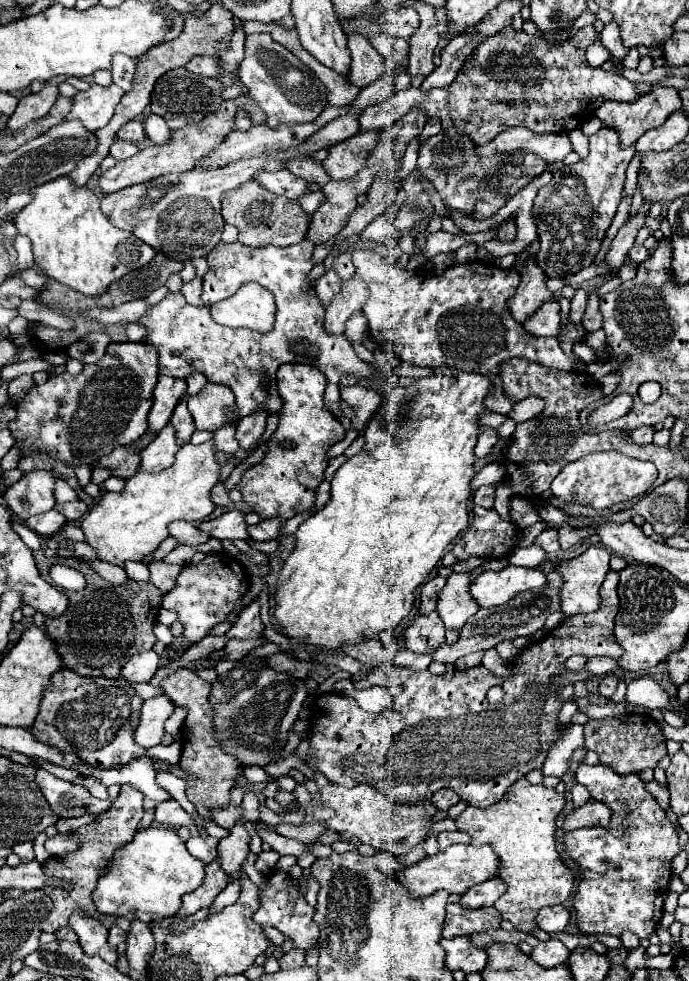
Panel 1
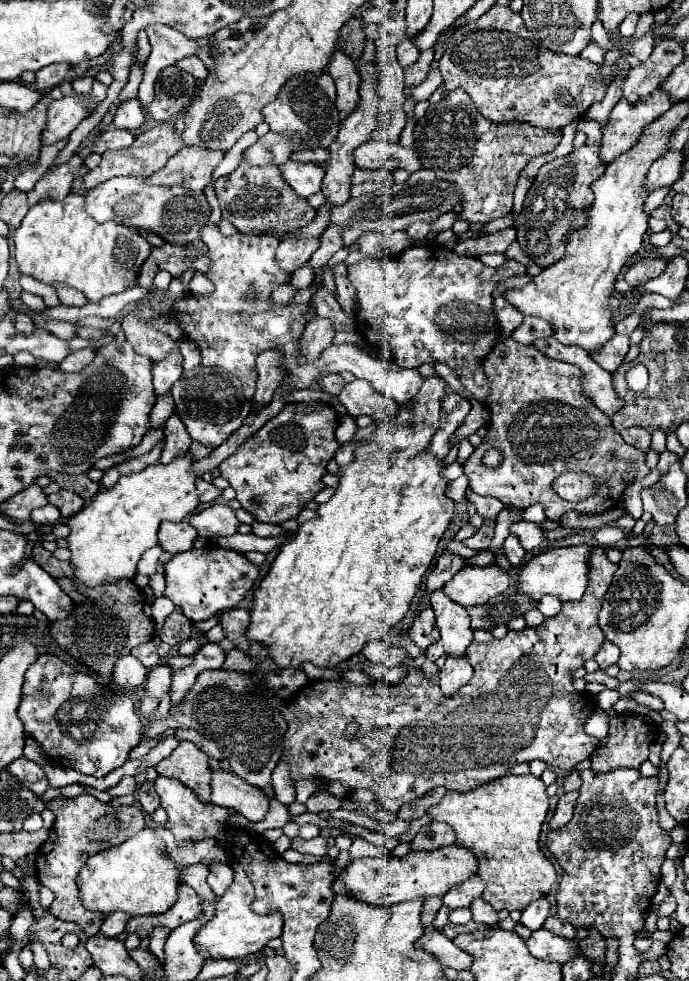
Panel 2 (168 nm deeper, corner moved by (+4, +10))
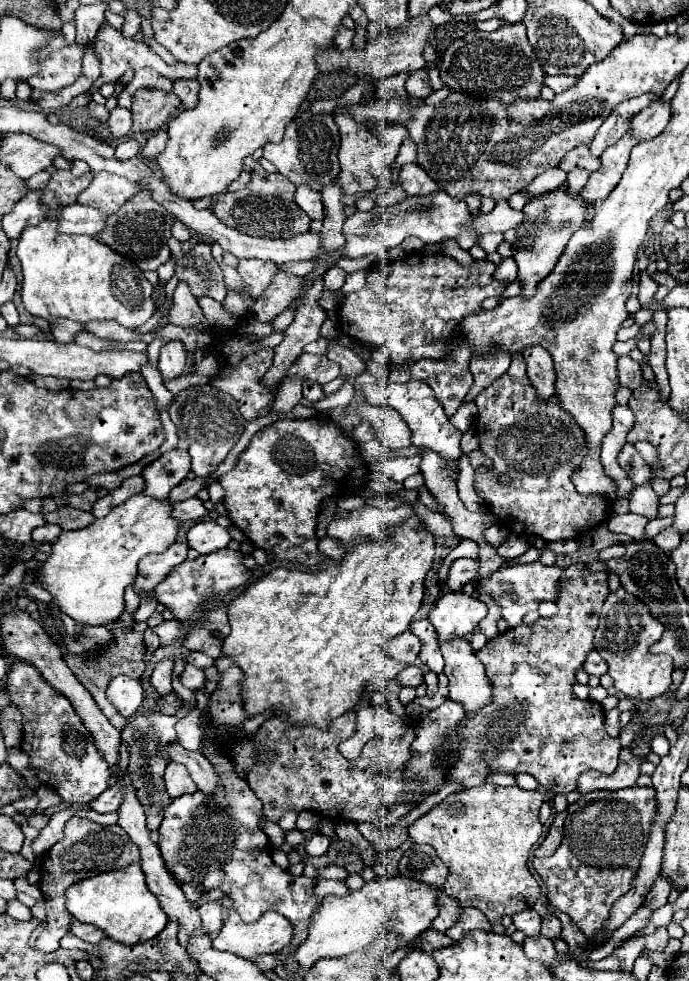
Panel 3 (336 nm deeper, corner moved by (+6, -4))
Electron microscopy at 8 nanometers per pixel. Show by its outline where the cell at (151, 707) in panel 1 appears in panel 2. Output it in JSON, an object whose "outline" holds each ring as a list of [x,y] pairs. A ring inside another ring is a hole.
{"outline":[[[165,664],[155,666],[149,674],[147,674],[147,682],[145,682],[145,692],[147,696],[161,700],[163,694],[167,694],[171,688],[171,668]]]}

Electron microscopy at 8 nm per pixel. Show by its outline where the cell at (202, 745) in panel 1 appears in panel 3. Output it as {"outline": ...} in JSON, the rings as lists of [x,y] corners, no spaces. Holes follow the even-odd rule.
{"outline":[[[169,762],[165,768],[165,786],[171,798],[179,798],[183,794],[197,792],[197,786],[193,784],[187,768],[177,762]]]}

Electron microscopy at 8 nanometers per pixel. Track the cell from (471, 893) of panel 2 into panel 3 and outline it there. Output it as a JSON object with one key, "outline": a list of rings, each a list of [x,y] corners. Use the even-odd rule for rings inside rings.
{"outline":[[[443,892],[437,896],[437,906],[439,906],[439,916],[433,920],[433,930],[445,932],[457,922],[457,914],[461,912],[461,908],[453,898],[449,898]]]}

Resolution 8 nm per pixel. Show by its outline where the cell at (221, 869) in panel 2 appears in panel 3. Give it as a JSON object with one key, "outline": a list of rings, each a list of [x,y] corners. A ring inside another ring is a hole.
{"outline":[[[207,902],[205,906],[199,908],[199,914],[201,914],[201,930],[205,934],[209,932],[217,932],[221,930],[221,904],[219,902]]]}

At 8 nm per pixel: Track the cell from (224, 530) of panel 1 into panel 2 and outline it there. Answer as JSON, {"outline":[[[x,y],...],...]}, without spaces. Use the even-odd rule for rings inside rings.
{"outline":[[[211,504],[209,508],[193,514],[189,524],[199,532],[199,536],[231,536],[239,528],[235,512],[227,504]]]}

